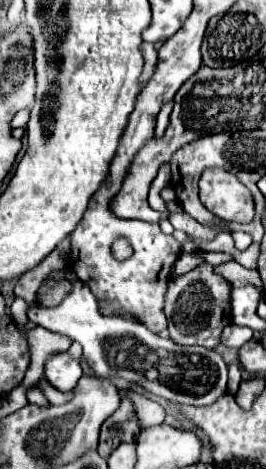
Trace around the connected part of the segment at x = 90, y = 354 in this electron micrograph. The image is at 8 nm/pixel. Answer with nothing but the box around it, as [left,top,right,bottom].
[28,282,228,406]

